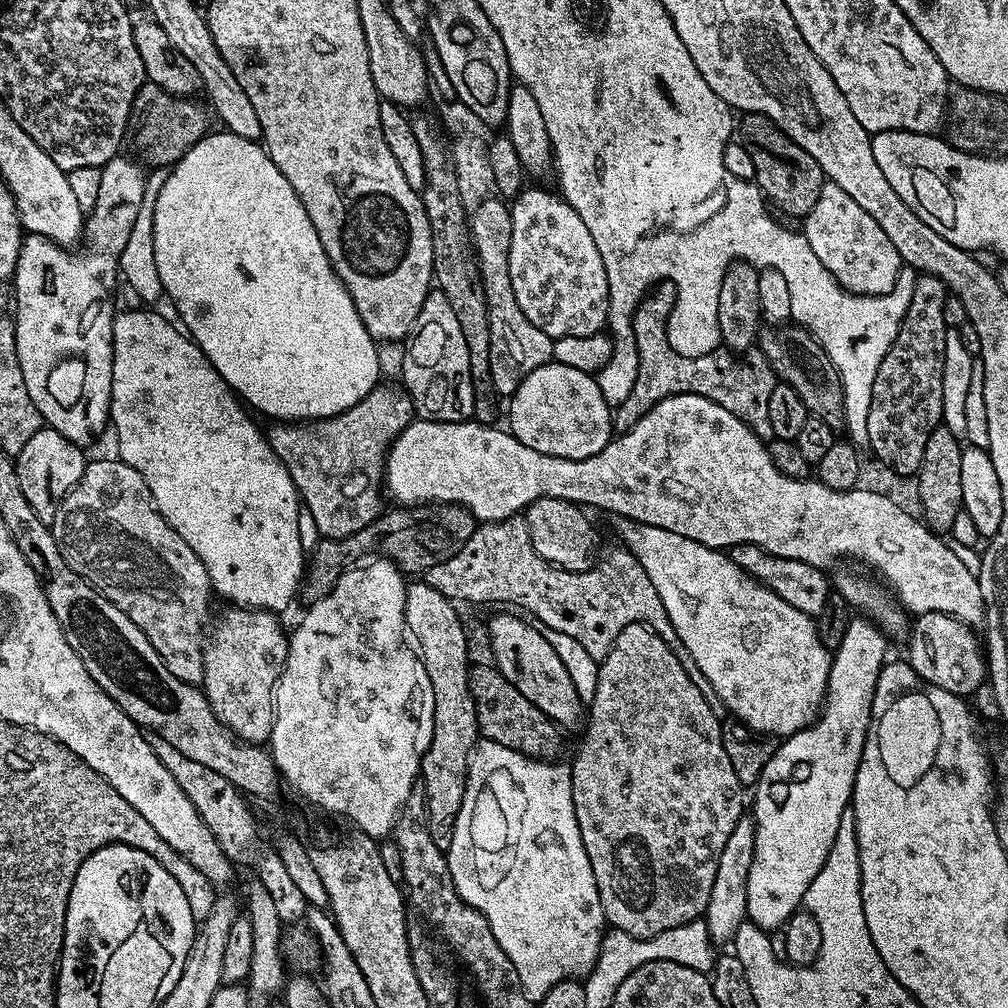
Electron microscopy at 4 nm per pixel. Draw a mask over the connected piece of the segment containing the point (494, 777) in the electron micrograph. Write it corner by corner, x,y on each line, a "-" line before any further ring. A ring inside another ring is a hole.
481,739
468,759
468,777
462,794
462,806
456,815
454,834
446,853
456,893
464,903
481,912
486,922
490,922
490,930
494,938
498,938
498,946
502,946
506,958
512,963
512,971
517,981
528,976
528,964
576,964
576,932
606,932
598,882
594,882
594,870
590,866
586,846
582,846
582,834
578,830
578,818
574,814
572,770
567,763
556,763
560,762
537,762
518,750
510,750
510,746

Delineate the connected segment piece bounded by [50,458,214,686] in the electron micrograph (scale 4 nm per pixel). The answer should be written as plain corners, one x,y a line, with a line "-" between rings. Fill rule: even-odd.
119,458
89,459
82,478
61,502
50,527
65,564
114,602
114,606
118,606
118,610
122,610
122,614
126,614
130,622
150,638
150,646
158,650
166,670
182,682
203,685
208,607
214,601
212,580
206,574
206,566
202,566
202,558
186,546
183,538
156,509
142,474

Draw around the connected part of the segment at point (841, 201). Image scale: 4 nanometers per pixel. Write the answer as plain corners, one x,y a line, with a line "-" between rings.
826,182
820,187
818,202
802,220
802,231
810,250
818,254
818,262
826,266
830,274
846,290
859,296
881,296
892,292
898,282
902,261
894,242
886,238
882,226
842,190
842,186

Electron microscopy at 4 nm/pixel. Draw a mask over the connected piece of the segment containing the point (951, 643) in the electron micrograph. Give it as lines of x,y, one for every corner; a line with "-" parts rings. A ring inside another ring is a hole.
937,612
916,616
906,636
906,663
926,682
942,690
950,690
950,694
955,696
971,697
971,692
978,691
986,684
986,652
972,632
975,631
969,625
953,616

